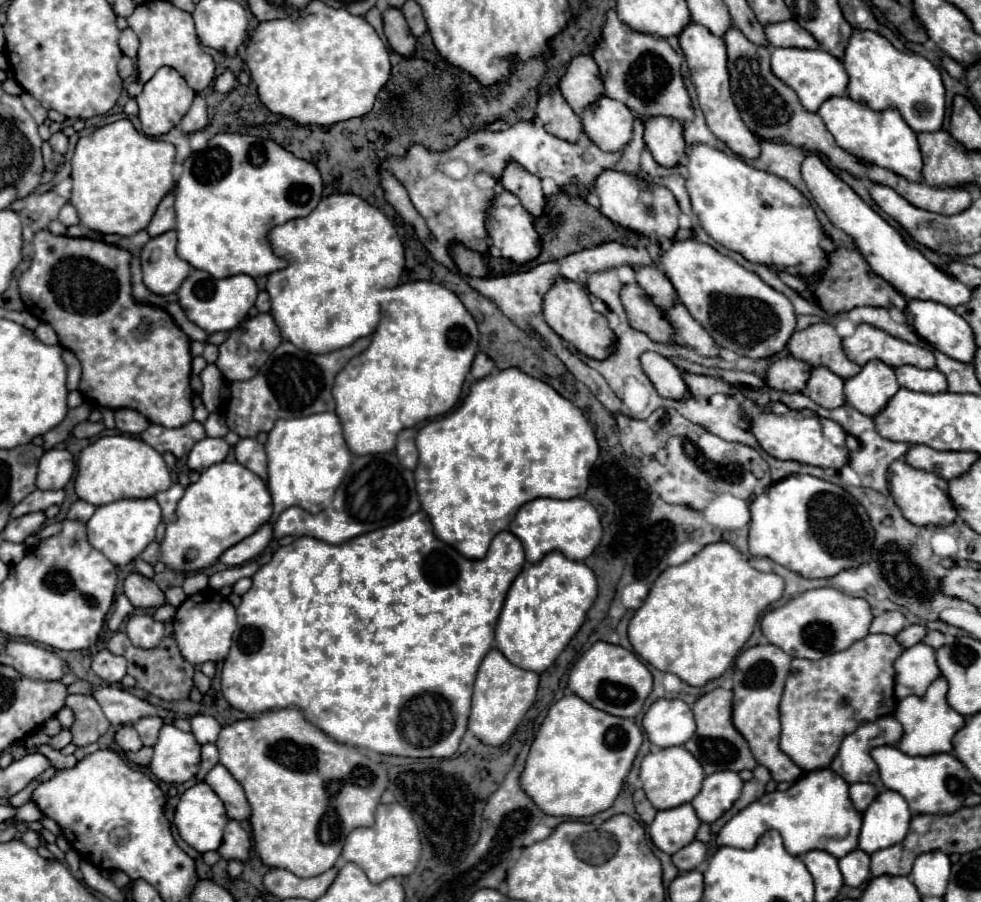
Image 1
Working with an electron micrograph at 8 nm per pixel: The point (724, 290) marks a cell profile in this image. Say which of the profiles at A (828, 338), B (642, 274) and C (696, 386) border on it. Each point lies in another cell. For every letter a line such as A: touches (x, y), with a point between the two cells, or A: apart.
A: touches (790, 336)
B: touches (669, 280)
C: apart

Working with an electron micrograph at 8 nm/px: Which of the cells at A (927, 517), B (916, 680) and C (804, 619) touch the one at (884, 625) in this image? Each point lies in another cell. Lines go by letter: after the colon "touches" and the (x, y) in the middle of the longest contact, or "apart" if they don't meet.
A: apart
B: apart
C: touches (870, 624)

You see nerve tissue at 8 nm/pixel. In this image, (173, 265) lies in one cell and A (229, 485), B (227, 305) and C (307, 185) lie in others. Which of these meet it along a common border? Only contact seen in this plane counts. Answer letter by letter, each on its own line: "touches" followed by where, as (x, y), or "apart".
A: apart
B: touches (184, 280)
C: touches (177, 253)

